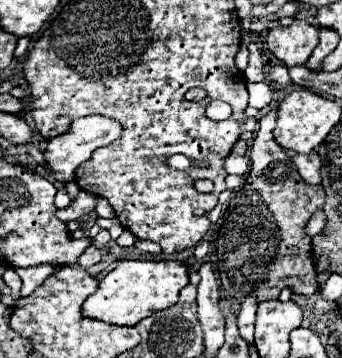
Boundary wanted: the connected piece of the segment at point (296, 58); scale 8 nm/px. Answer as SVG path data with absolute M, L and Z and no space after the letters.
M295 21L291 27L275 27L267 35L269 51L287 67L305 65L317 41L319 29L305 21Z

